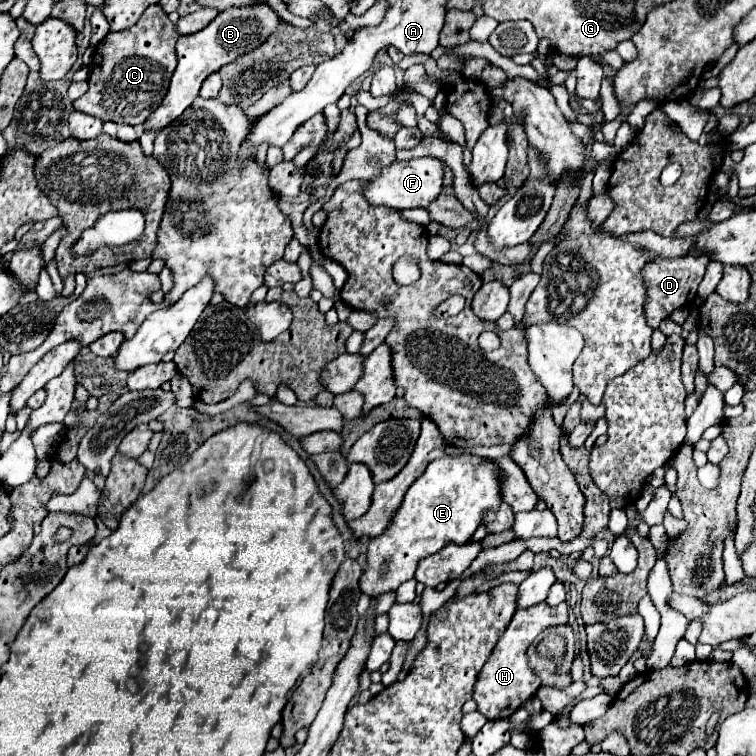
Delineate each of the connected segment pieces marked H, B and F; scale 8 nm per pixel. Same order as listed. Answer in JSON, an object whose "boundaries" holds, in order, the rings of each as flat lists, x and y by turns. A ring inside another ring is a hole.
{"boundaries":[[[540,602,540,604,536,604,536,608,518,610,514,614,514,618,508,624,502,640,496,644,496,648,492,650,488,662,484,664,484,668,478,674,478,680,476,680,476,686,474,686,474,702,476,702,480,714,484,714,488,720,508,718,530,696,536,694,536,690,540,688,540,676,528,666,526,650,542,630,546,630,550,626,566,624,566,620,568,620,566,602,562,602,562,604,554,606,554,608,548,606,546,602]],[[258,4,252,8,228,8,228,12,218,14,204,30,192,36,178,38,178,44,176,44,178,66,170,80,170,88,162,104,144,122,144,128,152,132,160,132,168,124,172,124,194,102,194,98,198,96,200,84,206,80,208,74,236,60,236,56,242,56,244,52,250,52,252,48,256,48,256,44,264,42,266,36,276,30,276,24,282,24,282,20,276,16,276,12,268,4]],[[426,156,426,158,404,160,404,162,392,162,388,166,384,166,380,176,372,178,364,186,362,192,364,192,364,198,372,206,388,206,388,208,394,208,394,210,404,210,404,208,424,208,424,206,428,206,440,194,442,184,444,184,442,162,438,158]]]}

